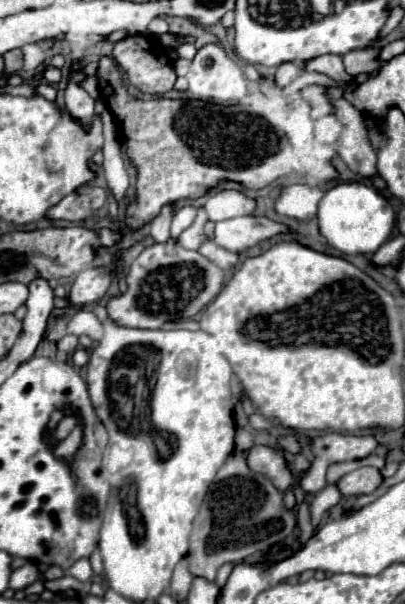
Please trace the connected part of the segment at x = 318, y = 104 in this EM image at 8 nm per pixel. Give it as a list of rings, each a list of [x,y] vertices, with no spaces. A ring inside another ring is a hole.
[[[310,85],[306,89],[302,89],[302,95],[304,99],[310,103],[312,107],[312,117],[318,119],[322,115],[328,115],[328,113],[334,113],[334,107],[330,107],[326,95],[324,95],[324,87],[320,85]]]

